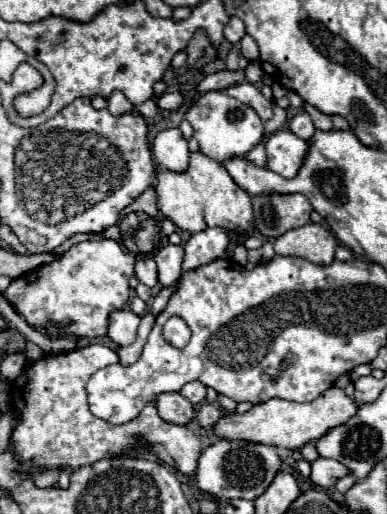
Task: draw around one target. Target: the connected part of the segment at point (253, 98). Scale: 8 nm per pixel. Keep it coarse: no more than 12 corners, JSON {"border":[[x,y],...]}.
{"border":[[252,83],[234,85],[224,93],[240,99],[270,121],[272,101]]}

